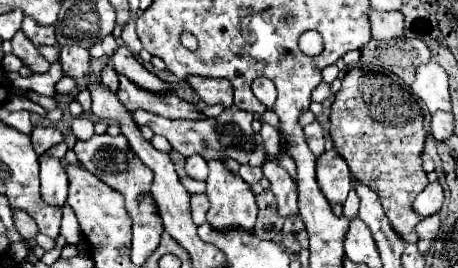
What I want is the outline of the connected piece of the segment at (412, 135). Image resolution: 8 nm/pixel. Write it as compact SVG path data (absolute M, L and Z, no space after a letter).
M350 68L346 72L346 76L342 78L342 86L336 92L334 102L332 102L330 136L332 136L336 152L348 162L354 178L368 184L380 196L382 208L384 208L394 232L404 242L416 244L418 234L416 234L414 226L422 218L420 218L420 214L414 212L412 202L424 190L424 186L428 184L428 178L426 178L426 172L422 170L422 148L424 148L424 140L426 140L424 116L422 116L418 102L412 98L412 94L392 76L364 72L360 68Z

